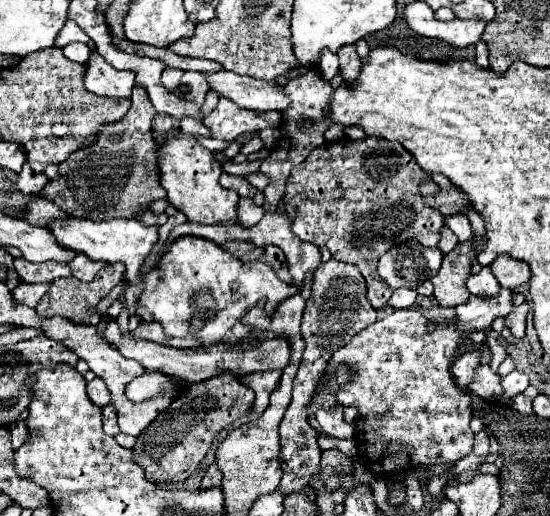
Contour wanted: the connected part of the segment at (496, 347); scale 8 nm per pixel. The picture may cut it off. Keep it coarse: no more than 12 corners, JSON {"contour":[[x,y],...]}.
{"contour":[[487,339],[492,354],[489,366],[497,373],[499,365],[507,356],[502,340]]}

